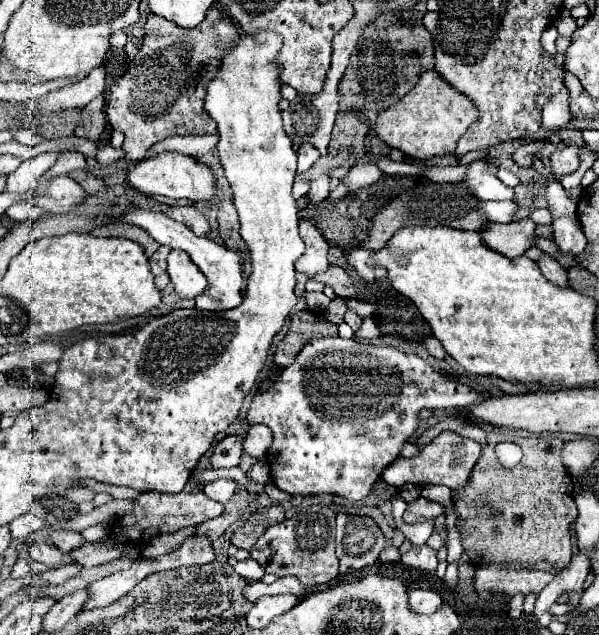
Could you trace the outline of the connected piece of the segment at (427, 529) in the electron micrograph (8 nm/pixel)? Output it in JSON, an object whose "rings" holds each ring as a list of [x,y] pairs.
{"rings":[[[427,521],[427,523],[417,523],[417,525],[407,525],[407,523],[399,523],[399,529],[403,531],[403,535],[411,541],[411,545],[423,545],[429,535],[433,533],[433,521]]]}

